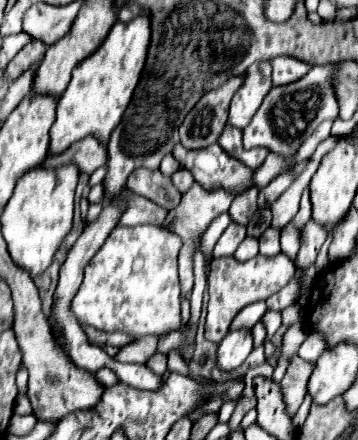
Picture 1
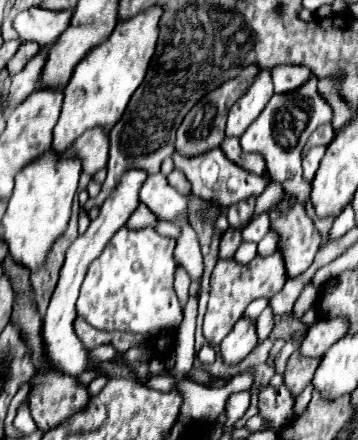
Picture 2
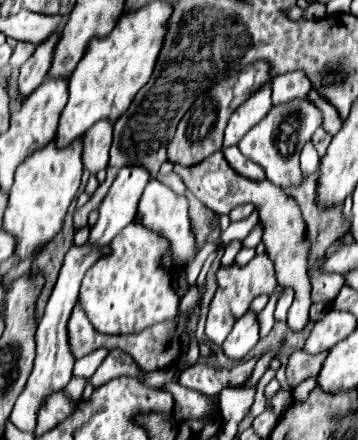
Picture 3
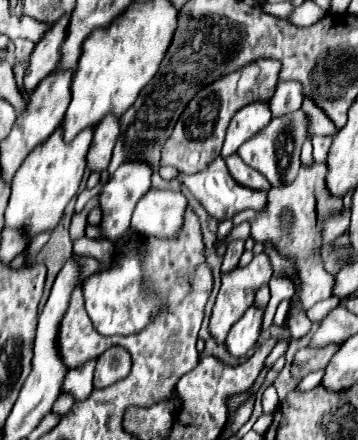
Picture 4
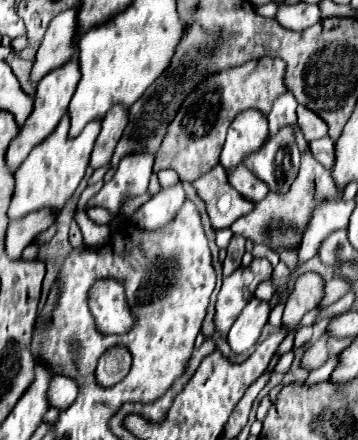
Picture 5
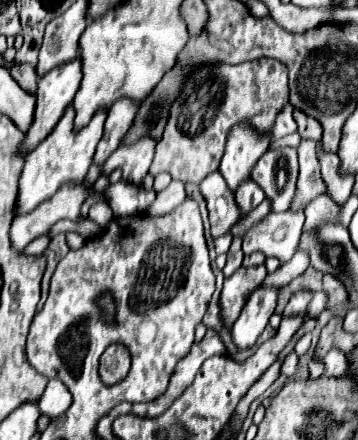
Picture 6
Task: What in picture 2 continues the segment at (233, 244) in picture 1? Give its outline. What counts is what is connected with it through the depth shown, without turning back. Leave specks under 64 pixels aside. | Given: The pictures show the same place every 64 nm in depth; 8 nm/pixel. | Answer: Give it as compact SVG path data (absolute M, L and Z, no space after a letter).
M226 230L220 238L220 250L218 250L218 258L232 258L236 248L242 244L242 232L240 230Z

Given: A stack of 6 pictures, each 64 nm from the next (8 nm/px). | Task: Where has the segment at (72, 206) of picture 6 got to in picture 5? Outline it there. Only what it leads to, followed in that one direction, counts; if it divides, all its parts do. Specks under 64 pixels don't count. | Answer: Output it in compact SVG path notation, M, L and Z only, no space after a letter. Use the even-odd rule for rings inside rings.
M34 212L34 216L26 216L24 220L10 222L6 230L6 256L10 260L18 260L26 244L32 244L32 240L52 226L48 218L48 212ZM76 212L74 218L84 234L84 242L88 242L90 246L102 246L102 242L104 244L108 242L108 238L110 238L108 226L100 226L100 224L94 224L92 220L86 220L86 212Z

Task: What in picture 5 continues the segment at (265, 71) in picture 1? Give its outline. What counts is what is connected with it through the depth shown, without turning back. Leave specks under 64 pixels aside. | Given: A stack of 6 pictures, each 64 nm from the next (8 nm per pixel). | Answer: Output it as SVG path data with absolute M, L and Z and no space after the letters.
M260 110L240 112L228 128L220 164L228 170L242 162L248 152L254 152L268 138L268 118Z

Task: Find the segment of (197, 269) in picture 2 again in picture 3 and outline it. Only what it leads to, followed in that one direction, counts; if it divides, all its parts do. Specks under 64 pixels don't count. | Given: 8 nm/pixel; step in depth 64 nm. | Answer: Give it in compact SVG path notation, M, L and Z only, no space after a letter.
M150 180L148 188L144 188L144 194L140 198L138 204L138 212L142 216L142 224L156 230L158 234L162 234L164 238L168 238L172 242L172 258L180 264L180 266L190 266L196 258L198 252L198 244L190 226L190 218L188 218L188 200L186 196L178 196L176 192L172 192L168 186L164 186L160 180Z

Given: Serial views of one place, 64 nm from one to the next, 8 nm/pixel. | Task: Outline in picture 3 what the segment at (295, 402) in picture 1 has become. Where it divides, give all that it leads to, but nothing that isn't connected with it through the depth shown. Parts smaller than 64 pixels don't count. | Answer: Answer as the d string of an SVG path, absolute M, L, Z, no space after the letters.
M300 350L290 354L288 366L286 366L286 378L288 378L290 388L296 388L300 382L304 382L308 378L314 378L316 372L320 372L320 368L322 368L324 356L326 356L326 352L310 356L304 352L300 354Z

